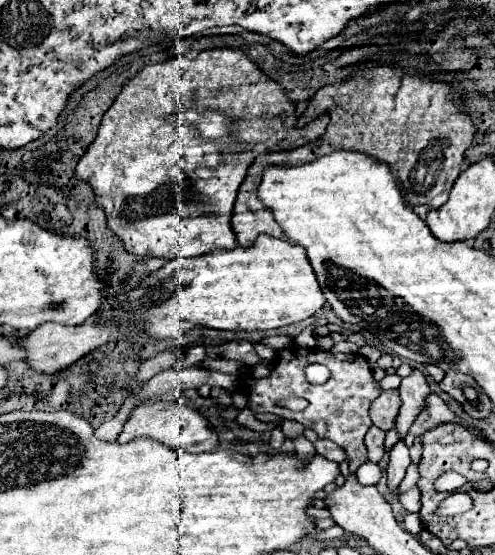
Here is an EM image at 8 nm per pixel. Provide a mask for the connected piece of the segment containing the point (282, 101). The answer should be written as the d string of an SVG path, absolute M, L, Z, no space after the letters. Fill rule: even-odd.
M172 57L168 61L146 65L144 69L140 69L122 87L122 93L104 113L98 137L76 165L76 177L92 185L96 193L96 203L104 207L108 227L124 241L126 251L134 255L174 259L198 257L216 247L234 249L238 243L230 225L230 211L234 209L238 187L244 181L246 169L254 161L254 157L222 155L240 151L262 153L306 145L318 139L328 125L328 113L320 113L316 121L304 125L304 129L296 129L298 115L294 103L288 99L282 85L262 73L248 57L242 57L242 61L238 61L240 65L214 67L200 63L202 61L188 61L186 57ZM204 109L220 109L224 111L224 115L234 119L236 129L240 129L238 139L246 141L248 149L232 149L232 145L224 147L222 141L200 139L192 127ZM200 169L208 169L206 175L212 177L200 177Z

